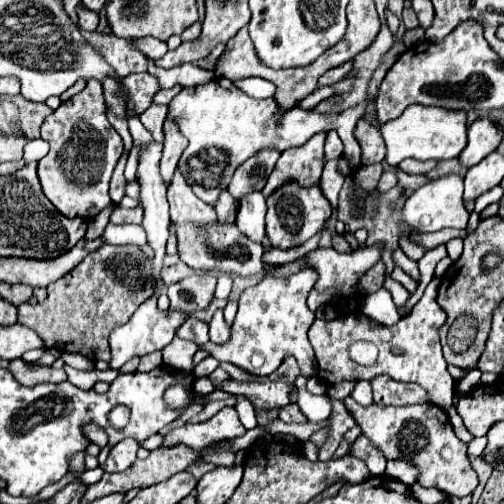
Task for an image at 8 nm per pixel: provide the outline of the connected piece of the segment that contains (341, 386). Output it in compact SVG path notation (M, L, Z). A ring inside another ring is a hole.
M356 381L328 385L328 397L330 397L330 399L344 399L346 395L350 395L350 391L354 389L354 385L356 385Z

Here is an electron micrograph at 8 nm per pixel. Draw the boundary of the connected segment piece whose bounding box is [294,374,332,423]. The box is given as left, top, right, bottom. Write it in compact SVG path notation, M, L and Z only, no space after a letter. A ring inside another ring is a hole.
M299 374L294 384L298 387L298 407L300 411L306 415L306 419L310 423L320 423L320 421L326 421L330 411L332 411L332 405L330 405L330 399L324 395L324 397L316 397L316 395L310 395L306 391L305 384L308 377L304 377Z

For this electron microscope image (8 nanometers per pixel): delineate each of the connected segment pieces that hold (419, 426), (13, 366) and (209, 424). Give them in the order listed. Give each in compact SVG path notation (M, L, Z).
M346 397L344 403L362 429L362 435L366 435L388 461L406 461L418 469L416 483L422 487L436 487L450 497L466 497L478 487L478 475L466 457L466 443L454 435L448 415L438 405L422 403L406 407L380 407L372 403L368 407L360 407L352 403L352 397Z
M24 359L10 361L8 369L16 377L16 381L20 381L22 385L28 385L28 387L38 385L38 383L60 383L66 379L64 369L56 369L52 365L36 365L36 363L28 363Z
M224 407L212 419L198 425L184 425L172 429L164 439L164 447L170 445L188 445L192 449L204 449L212 443L220 443L226 439L236 439L246 433L246 427L240 423L234 407Z

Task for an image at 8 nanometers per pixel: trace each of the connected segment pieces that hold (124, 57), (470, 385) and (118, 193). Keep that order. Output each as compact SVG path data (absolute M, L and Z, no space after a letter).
M84 31L84 39L102 53L104 61L116 69L120 77L130 73L144 73L146 71L146 57L132 46L132 39L122 39L112 33L88 33Z
M479 369L471 370L462 380L457 382L457 391L466 394L482 385L481 382L482 372Z
M128 151L122 153L122 157L120 157L120 161L118 161L116 169L114 169L112 181L110 181L110 197L112 197L114 203L118 203L124 197L124 183L126 183L126 179L124 179L124 165L126 165L126 161L128 161Z

